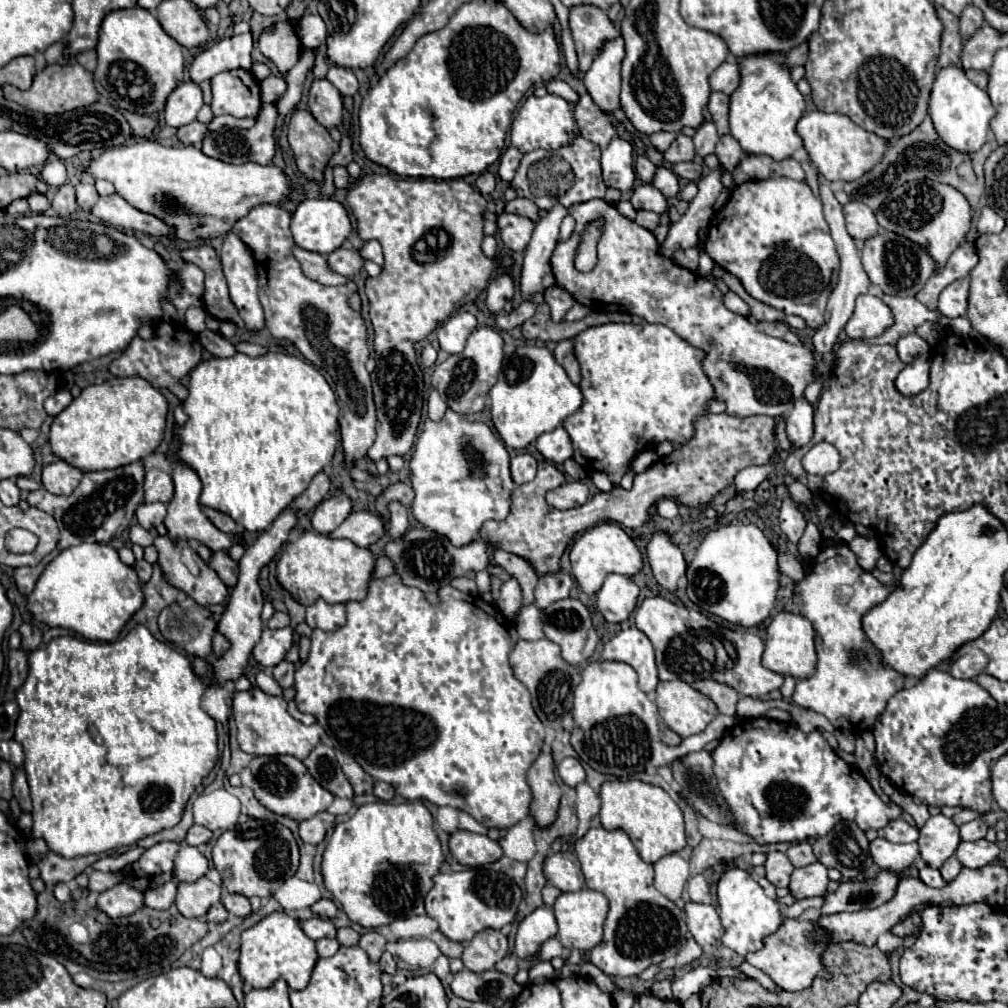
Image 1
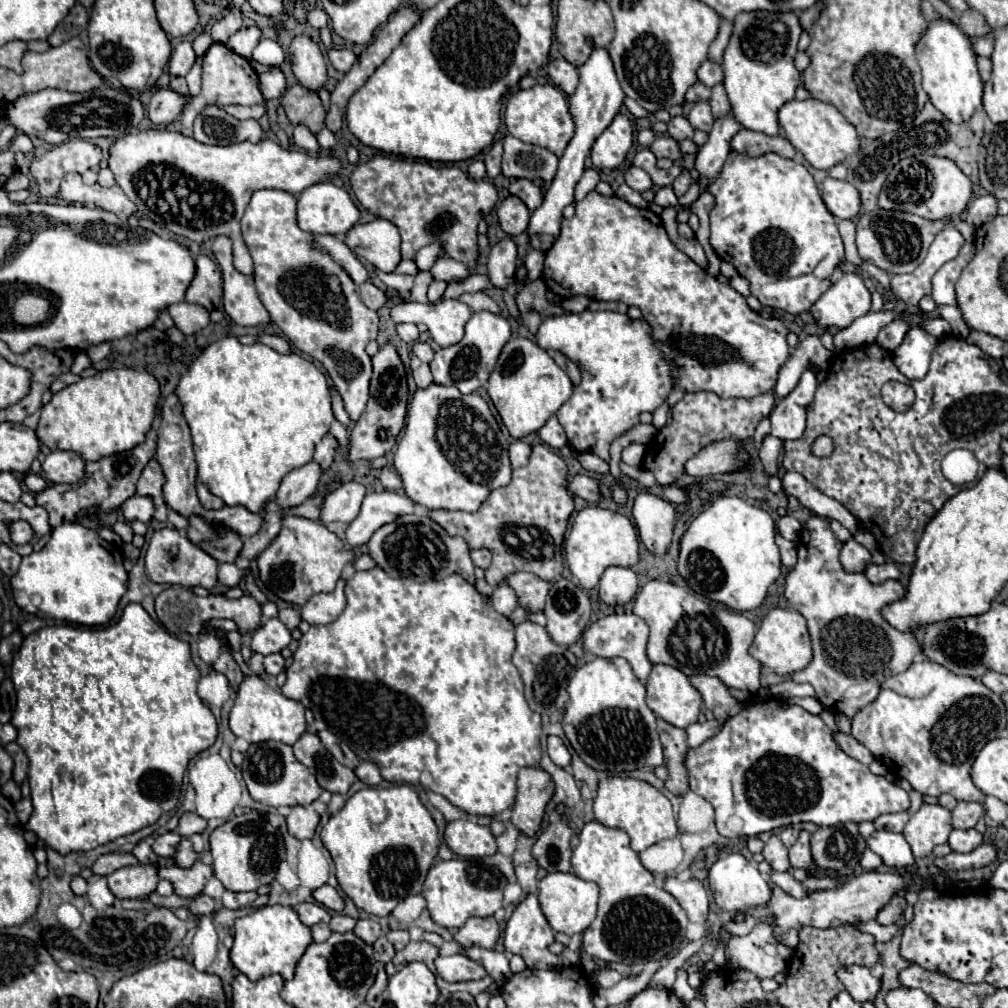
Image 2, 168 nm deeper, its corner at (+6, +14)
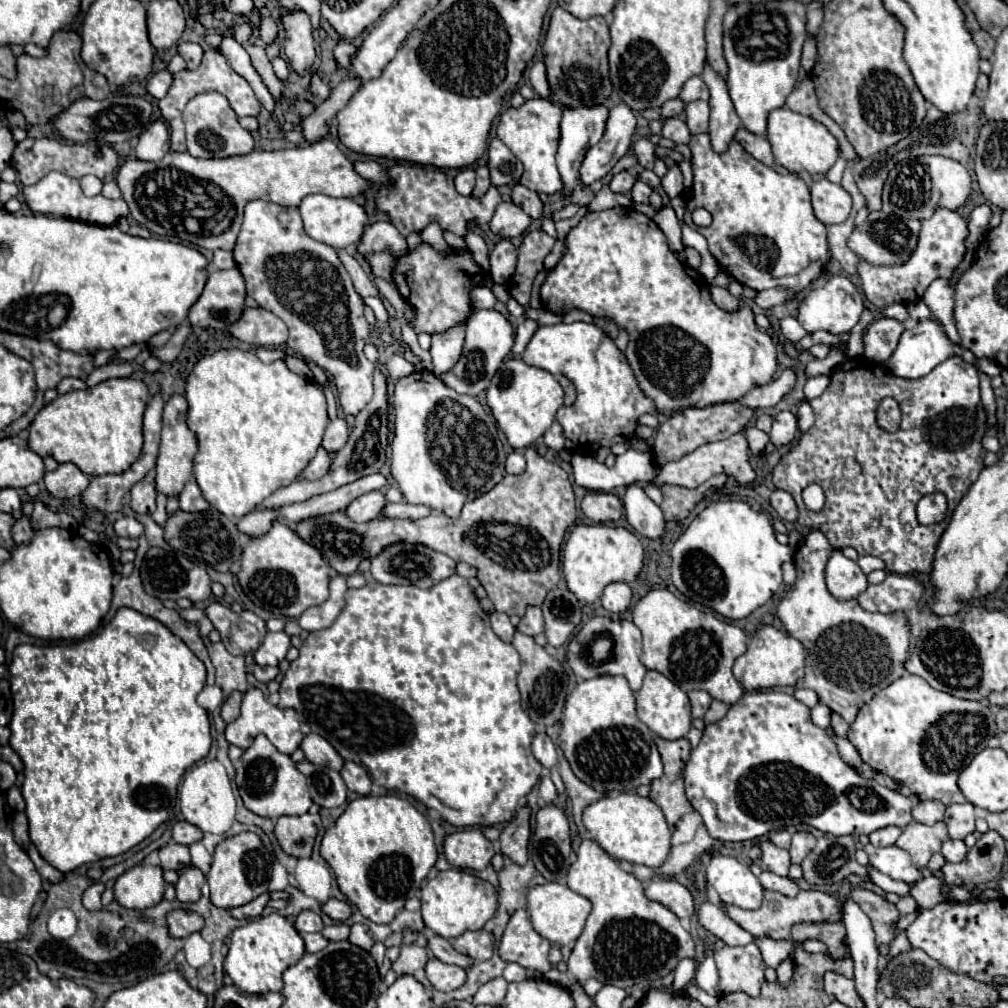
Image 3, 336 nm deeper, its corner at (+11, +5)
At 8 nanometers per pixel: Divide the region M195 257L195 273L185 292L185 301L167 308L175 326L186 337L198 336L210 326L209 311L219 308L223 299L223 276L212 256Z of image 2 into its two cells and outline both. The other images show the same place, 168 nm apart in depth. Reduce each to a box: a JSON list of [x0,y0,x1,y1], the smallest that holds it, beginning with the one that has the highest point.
[[185,256,223,311],[167,302,210,337]]

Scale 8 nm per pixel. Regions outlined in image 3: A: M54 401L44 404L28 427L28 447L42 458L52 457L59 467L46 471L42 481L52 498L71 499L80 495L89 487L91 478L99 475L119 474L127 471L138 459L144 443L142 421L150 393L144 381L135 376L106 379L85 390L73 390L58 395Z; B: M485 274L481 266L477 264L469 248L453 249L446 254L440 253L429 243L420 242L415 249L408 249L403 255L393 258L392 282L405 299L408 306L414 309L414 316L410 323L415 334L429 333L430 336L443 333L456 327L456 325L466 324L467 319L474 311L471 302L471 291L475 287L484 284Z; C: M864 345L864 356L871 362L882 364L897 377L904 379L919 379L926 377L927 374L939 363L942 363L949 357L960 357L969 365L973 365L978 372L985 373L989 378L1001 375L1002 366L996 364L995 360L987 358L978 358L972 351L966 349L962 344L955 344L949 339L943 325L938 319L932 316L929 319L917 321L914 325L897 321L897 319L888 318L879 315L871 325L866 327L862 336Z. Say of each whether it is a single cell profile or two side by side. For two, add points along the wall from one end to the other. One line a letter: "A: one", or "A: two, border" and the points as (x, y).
A: two, border (59, 464), (61, 462), (72, 462), (91, 477)
B: one
C: two, border (907, 325), (900, 334), (894, 350), (883, 364)

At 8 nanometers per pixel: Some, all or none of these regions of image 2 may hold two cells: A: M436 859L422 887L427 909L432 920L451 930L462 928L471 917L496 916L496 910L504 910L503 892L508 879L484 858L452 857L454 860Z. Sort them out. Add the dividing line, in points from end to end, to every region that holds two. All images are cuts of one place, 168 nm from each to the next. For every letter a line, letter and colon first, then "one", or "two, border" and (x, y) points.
A: one

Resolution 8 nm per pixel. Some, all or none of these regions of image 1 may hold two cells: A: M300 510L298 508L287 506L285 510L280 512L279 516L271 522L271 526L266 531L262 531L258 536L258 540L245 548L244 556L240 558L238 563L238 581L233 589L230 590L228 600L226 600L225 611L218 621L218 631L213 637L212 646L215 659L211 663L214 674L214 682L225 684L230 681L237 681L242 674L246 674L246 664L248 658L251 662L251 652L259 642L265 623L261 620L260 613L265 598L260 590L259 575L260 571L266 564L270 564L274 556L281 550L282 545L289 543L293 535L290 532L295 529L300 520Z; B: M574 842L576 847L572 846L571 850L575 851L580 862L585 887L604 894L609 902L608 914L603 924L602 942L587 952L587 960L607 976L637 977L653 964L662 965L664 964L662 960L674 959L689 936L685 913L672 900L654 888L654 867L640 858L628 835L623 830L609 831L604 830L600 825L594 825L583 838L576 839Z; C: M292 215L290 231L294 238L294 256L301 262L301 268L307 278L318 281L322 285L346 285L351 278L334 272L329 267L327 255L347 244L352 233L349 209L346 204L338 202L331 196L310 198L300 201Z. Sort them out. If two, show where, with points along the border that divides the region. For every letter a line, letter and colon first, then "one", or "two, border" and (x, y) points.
A: two, border (217, 633), (221, 633), (230, 644), (221, 656), (215, 657)
B: one
C: two, border (295, 247), (299, 246), (303, 249), (317, 251), (326, 255)

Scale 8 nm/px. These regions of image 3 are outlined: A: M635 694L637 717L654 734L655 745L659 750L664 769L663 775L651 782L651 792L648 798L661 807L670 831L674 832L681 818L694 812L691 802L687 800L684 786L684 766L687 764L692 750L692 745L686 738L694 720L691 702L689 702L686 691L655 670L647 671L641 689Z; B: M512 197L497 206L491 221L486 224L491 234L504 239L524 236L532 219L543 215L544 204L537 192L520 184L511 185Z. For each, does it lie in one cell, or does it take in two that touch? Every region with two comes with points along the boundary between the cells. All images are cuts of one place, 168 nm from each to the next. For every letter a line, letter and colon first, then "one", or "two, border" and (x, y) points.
A: two, border (655, 737), (658, 735), (667, 739), (685, 738)
B: two, border (511, 199), (521, 209), (531, 219)

